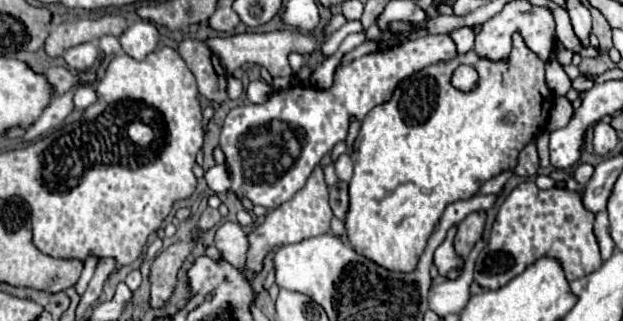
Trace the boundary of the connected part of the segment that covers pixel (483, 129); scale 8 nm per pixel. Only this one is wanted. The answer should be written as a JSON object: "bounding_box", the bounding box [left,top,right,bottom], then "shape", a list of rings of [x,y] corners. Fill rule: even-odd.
{"bounding_box":[344,32,552,272],"shape":[[[518,32],[512,38],[512,54],[506,64],[480,60],[470,50],[468,54],[458,54],[456,60],[428,66],[410,76],[410,80],[404,80],[390,104],[370,110],[356,138],[356,150],[352,150],[354,176],[350,180],[350,206],[344,218],[352,248],[386,270],[414,272],[446,206],[458,200],[470,200],[484,182],[500,172],[512,170],[518,152],[544,128],[552,100],[552,92],[544,80],[544,62],[526,48]],[[461,64],[474,66],[480,74],[478,88],[468,94],[450,84],[452,72]],[[508,114],[516,116],[514,124],[506,120]]]}

